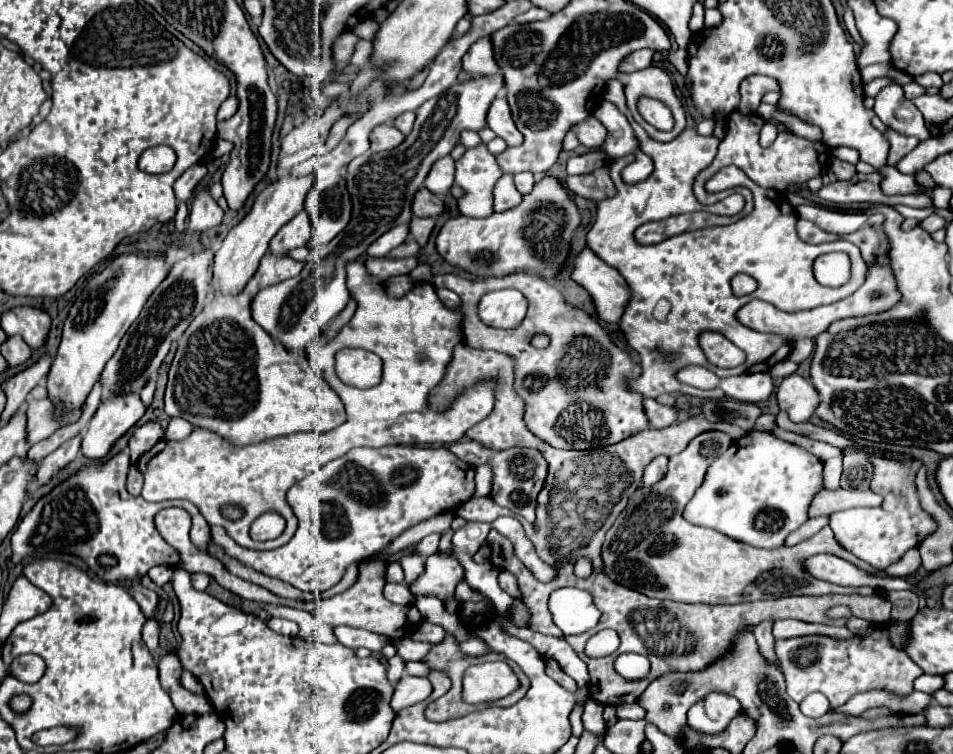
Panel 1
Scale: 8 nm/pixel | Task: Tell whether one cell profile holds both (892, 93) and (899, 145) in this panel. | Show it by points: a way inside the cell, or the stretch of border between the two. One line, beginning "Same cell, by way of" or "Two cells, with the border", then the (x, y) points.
Two cells, with the border (875, 115), (888, 128), (904, 136), (916, 137), (919, 143)

